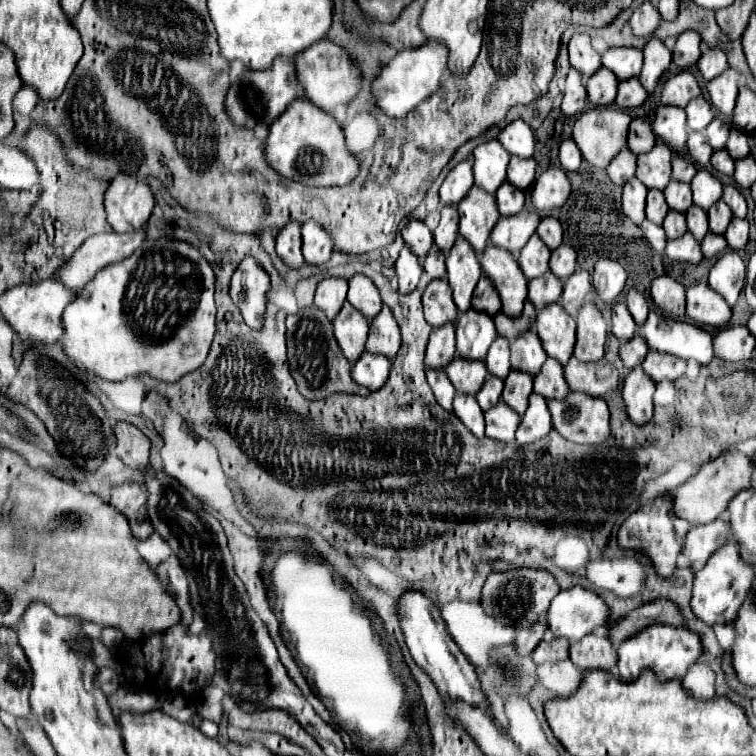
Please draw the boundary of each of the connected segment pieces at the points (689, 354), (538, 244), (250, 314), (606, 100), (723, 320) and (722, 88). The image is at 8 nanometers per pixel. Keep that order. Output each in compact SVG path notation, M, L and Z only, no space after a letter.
M651 311L639 329L639 335L645 339L651 351L681 359L695 359L699 365L707 365L713 359L711 335L687 321L677 321Z
M533 235L527 245L521 249L521 255L519 255L519 267L523 271L523 275L527 279L535 279L535 277L541 277L545 271L549 271L549 257L551 257L551 251L545 249L545 243Z
M247 257L233 273L229 295L251 329L263 327L269 289L269 275L253 261L253 257Z
M601 67L585 83L589 103L591 105L611 105L617 95L617 83L619 83L617 77L613 77L613 73L609 73L609 69Z
M695 283L687 289L687 317L703 327L725 327L731 319L731 309L707 283Z
M727 69L725 73L721 73L719 77L705 85L711 105L725 117L731 117L733 113L733 105L737 99L737 81L739 73L735 69Z

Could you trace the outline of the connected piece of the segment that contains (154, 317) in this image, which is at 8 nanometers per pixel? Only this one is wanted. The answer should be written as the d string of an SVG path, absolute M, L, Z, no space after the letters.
M145 239L125 261L101 269L75 301L63 311L63 353L69 361L101 381L123 381L135 375L149 375L159 381L179 381L207 359L215 335L215 275L205 257L189 243L173 239Z

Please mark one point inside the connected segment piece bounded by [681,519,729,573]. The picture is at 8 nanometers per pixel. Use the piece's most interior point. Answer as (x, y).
(700, 542)

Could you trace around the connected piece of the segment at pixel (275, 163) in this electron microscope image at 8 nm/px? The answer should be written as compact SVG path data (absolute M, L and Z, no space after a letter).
M297 99L287 105L285 113L269 125L265 139L265 159L279 175L299 181L303 185L347 185L359 173L359 161L345 149L341 125L331 113L313 109L309 101Z

